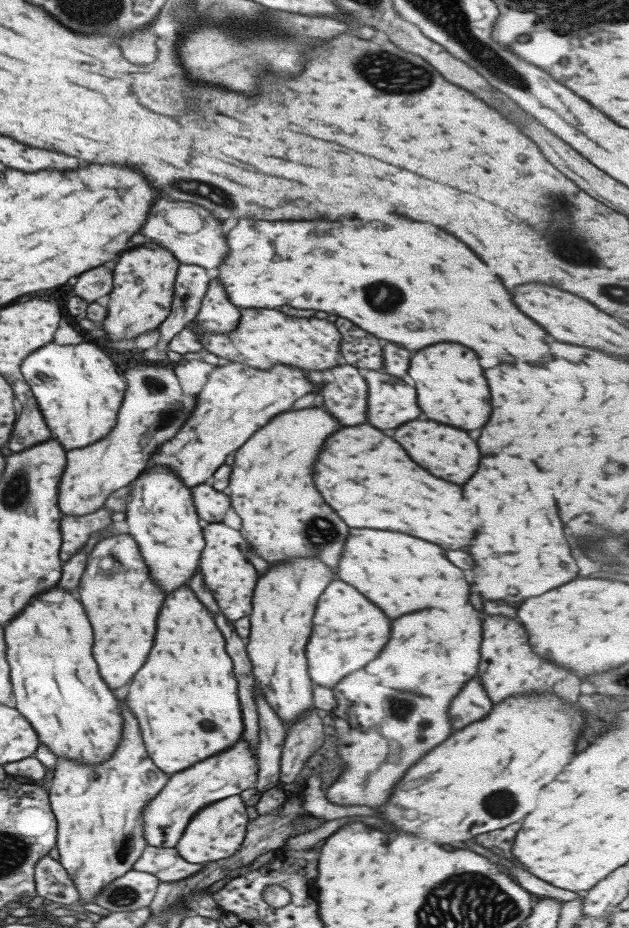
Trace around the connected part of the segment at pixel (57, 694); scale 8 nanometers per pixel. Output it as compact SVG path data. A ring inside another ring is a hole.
M53 586L47 592L32 596L27 606L7 622L2 635L6 646L4 653L12 688L12 705L27 719L38 736L38 742L47 746L57 759L61 757L86 765L107 760L121 738L121 714L117 710L117 700L99 678L97 666L91 658L91 626L79 600L75 600L75 596L65 592L61 586Z

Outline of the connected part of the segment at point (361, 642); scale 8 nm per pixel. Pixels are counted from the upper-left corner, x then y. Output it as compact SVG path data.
M333 580L319 596L315 606L312 629L304 648L306 669L313 685L332 690L343 674L371 662L389 638L387 616L349 584Z

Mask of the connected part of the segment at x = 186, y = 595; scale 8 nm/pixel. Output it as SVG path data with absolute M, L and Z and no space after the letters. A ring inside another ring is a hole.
M179 586L173 592L169 592L165 596L165 606L161 604L157 616L153 648L145 664L133 674L125 700L127 708L139 722L145 750L161 772L173 774L183 768L189 768L199 760L225 750L241 736L242 712L238 701L237 684L231 670L233 670L231 660L223 650L223 636L215 628L205 605L193 596L189 586Z

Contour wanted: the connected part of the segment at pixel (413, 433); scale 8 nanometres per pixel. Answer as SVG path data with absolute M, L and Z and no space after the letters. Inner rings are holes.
M411 420L407 424L401 424L393 432L393 440L397 440L403 446L403 450L409 454L409 458L415 464L455 484L463 484L475 472L479 456L481 456L475 440L471 440L467 432L433 422L433 420Z

